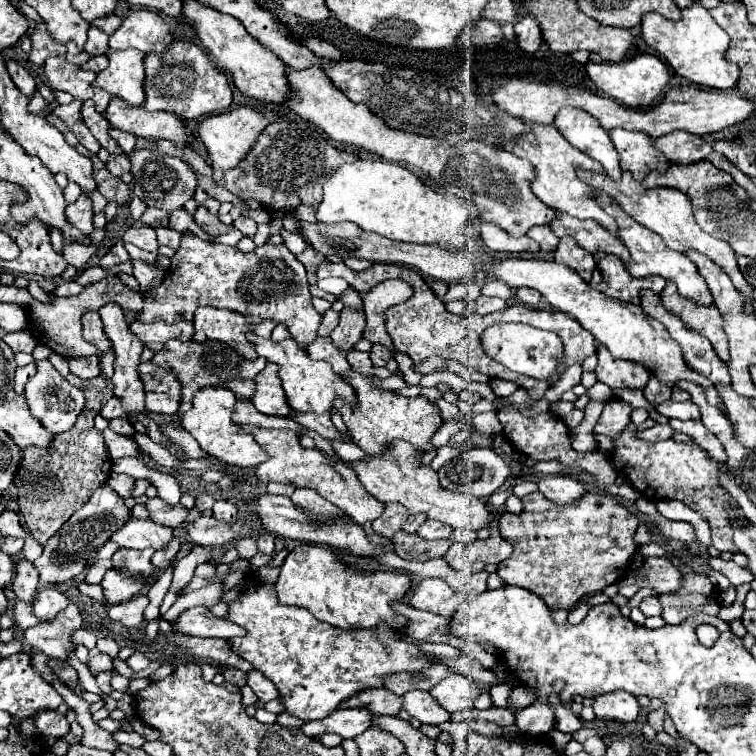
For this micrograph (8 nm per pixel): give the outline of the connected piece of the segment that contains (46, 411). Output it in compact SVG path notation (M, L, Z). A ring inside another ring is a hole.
M37 361L37 375L31 377L29 383L25 385L25 397L27 397L31 413L43 423L43 427L47 427L55 435L71 429L71 425L75 425L85 405L83 391L71 385L63 375L59 375L49 361Z

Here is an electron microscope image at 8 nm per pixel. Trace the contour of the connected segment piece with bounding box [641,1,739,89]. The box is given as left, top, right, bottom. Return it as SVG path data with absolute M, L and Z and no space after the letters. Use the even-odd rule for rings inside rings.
M691 3L683 9L679 21L665 19L659 13L647 13L641 21L641 37L643 41L657 51L665 61L673 67L673 71L693 83L715 87L715 89L733 89L739 79L739 67L725 59L729 37L727 33L713 21L709 9L701 3Z

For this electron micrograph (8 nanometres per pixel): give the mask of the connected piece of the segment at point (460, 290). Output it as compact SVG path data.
M451 283L448 292L442 298L442 302L446 304L451 301L464 299L466 297L465 293L467 294L467 291L465 292L465 287L465 284Z

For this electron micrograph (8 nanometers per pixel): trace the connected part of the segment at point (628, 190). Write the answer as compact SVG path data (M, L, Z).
M579 169L579 179L587 185L591 185L593 189L599 189L599 191L607 191L611 199L615 199L625 213L629 213L629 217L633 217L637 223L645 225L647 229L655 231L657 235L663 237L663 241L669 245L669 247L675 247L677 251L685 251L687 247L693 247L697 251L701 251L703 255L707 255L711 261L715 261L719 267L723 267L723 271L729 275L729 279L733 281L735 289L747 297L747 311L753 311L751 307L751 285L745 281L745 277L741 275L739 267L737 267L737 261L735 261L735 251L727 245L727 241L723 239L715 239L707 233L703 233L703 229L695 223L693 219L693 211L691 211L691 199L679 191L679 189L667 189L667 187L655 187L655 189L643 189L641 183L633 181L631 173L623 171L623 177L621 181L615 181L611 179L609 175L603 175L603 173L591 173L591 171L585 171L585 169Z

